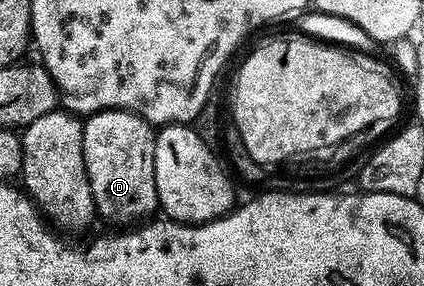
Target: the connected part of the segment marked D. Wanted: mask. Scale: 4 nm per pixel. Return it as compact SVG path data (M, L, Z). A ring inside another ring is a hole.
M101 109L98 113L89 114L82 121L82 135L84 167L88 171L88 183L92 187L97 216L115 221L118 224L115 226L118 227L130 227L135 223L145 222L153 214L150 212L159 208L154 174L155 126L127 109Z

